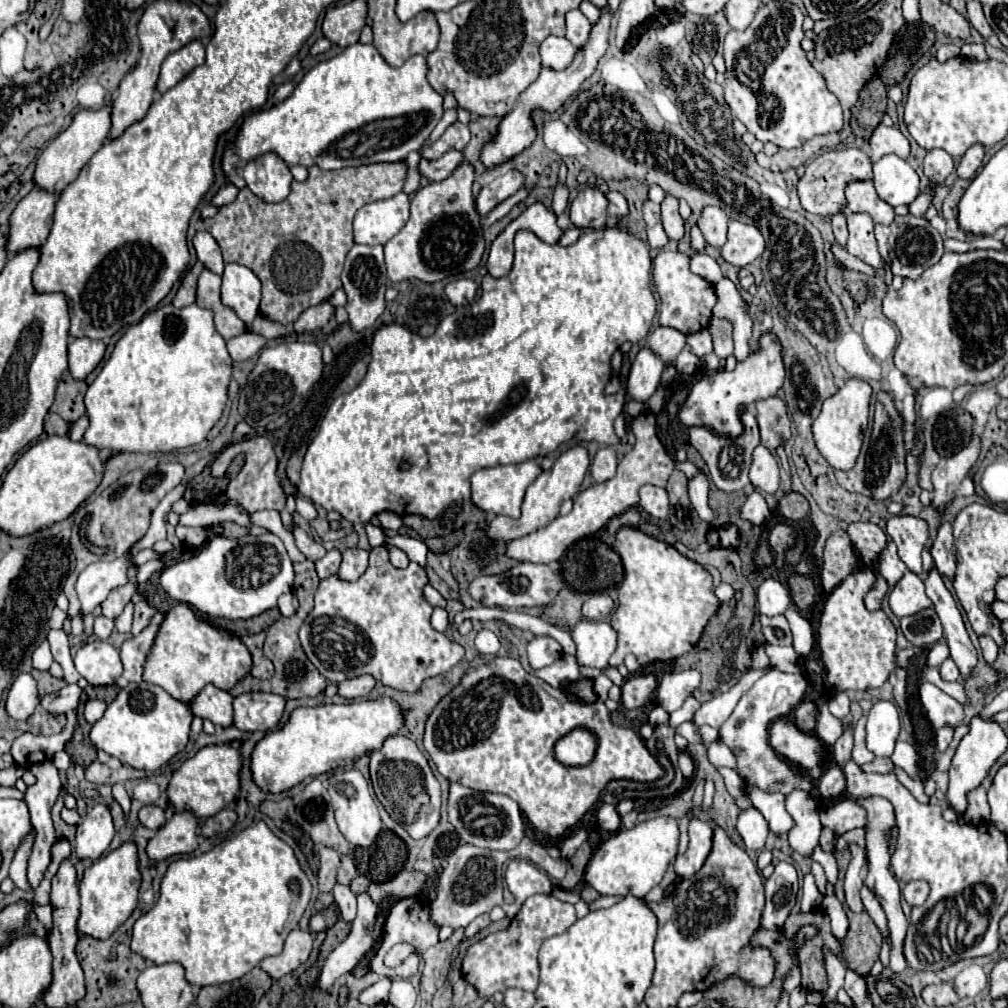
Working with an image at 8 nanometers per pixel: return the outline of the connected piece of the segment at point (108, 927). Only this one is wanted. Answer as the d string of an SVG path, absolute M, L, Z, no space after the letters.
M125 842L117 850L107 852L97 862L93 862L79 884L81 894L81 916L79 916L79 932L97 936L101 940L109 938L137 908L137 896L141 886L141 872L139 872L139 856L137 844Z

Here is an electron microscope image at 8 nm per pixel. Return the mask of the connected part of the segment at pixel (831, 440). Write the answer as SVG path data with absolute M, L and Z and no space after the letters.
M849 378L833 396L829 396L823 402L819 416L813 420L811 432L813 432L815 444L823 454L823 458L833 468L839 468L839 470L853 468L861 450L861 430L863 430L863 424L867 424L869 398L871 398L871 386L865 380Z

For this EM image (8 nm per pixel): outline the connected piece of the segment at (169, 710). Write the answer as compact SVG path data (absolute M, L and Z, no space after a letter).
M137 682L121 688L117 698L107 706L101 720L89 732L97 750L119 758L125 766L137 770L157 770L187 746L193 714L187 704L175 700L161 686Z

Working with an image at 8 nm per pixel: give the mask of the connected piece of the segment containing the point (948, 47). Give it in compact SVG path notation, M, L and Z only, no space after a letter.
M945 44L945 46L941 46L941 48L937 50L937 60L939 60L939 62L945 62L945 60L949 60L949 58L957 58L959 54L961 54L959 44Z

